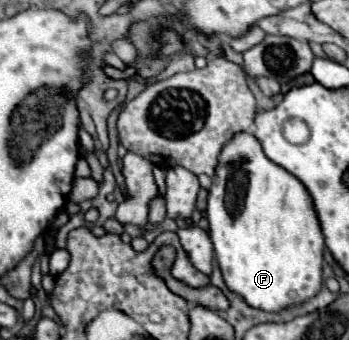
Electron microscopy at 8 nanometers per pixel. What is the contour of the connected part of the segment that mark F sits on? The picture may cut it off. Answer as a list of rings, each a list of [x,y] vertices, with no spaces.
[[[240,131],[222,147],[210,185],[206,219],[210,223],[210,239],[224,281],[228,289],[242,295],[248,305],[264,311],[282,311],[318,293],[322,285],[324,235],[312,197],[300,179],[264,155],[260,141],[252,133]]]

